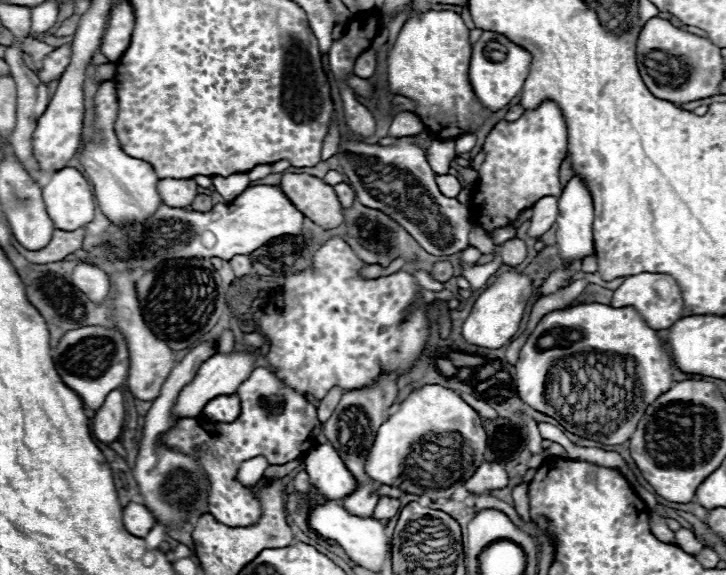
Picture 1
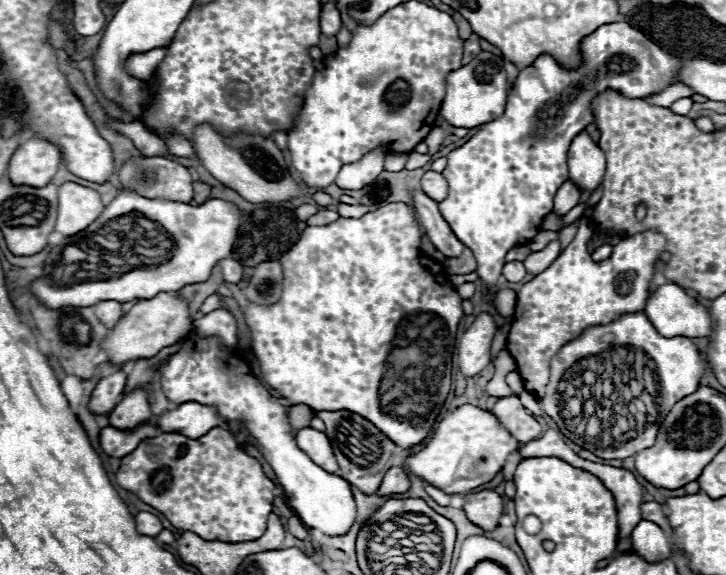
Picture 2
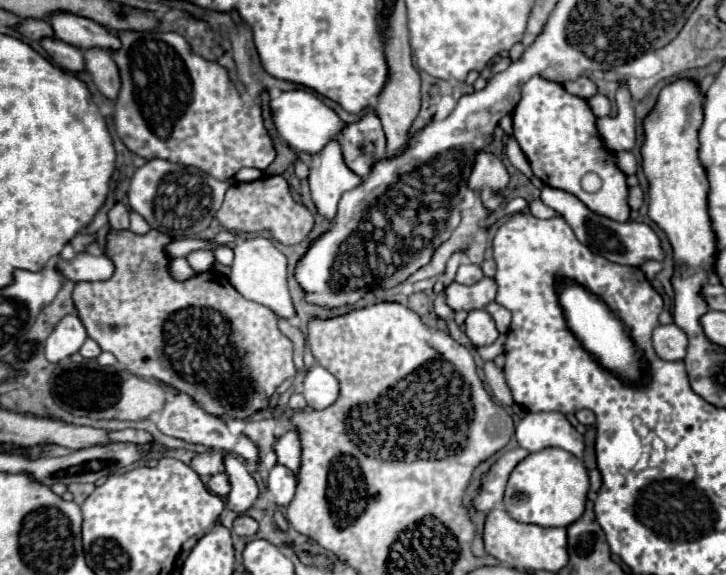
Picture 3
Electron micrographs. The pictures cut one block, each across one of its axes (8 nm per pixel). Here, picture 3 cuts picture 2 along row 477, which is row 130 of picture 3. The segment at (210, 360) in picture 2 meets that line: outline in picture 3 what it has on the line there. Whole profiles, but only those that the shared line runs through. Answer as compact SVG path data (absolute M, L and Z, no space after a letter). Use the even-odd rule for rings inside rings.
M302 88L282 92L280 96L270 100L270 110L272 110L272 120L278 130L278 136L286 140L288 146L294 150L316 154L326 146L328 140L340 138L340 118L312 92L306 92Z

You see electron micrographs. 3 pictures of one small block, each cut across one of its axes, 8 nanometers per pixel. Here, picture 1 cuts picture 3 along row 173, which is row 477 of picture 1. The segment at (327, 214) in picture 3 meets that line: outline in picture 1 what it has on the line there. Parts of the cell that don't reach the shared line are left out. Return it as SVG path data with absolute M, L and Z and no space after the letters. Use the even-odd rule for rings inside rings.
M318 444L304 456L306 472L316 490L328 500L342 500L356 490L354 476L344 468L338 452L330 444Z

